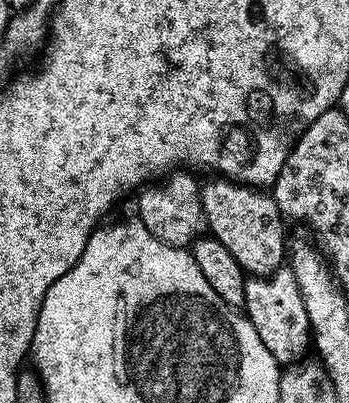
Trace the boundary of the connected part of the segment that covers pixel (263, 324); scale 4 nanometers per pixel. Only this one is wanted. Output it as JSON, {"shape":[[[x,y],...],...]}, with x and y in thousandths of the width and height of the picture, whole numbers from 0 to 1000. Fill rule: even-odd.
{"shape":[[[808,660],[774,685],[713,685],[702,700],[696,774],[713,787],[719,809],[731,809],[731,829],[742,829],[754,859],[777,868],[797,903],[848,903],[888,871],[880,767],[868,762],[868,730],[857,730],[857,700],[845,700],[845,680],[828,663]]]}

